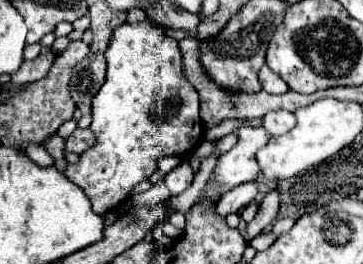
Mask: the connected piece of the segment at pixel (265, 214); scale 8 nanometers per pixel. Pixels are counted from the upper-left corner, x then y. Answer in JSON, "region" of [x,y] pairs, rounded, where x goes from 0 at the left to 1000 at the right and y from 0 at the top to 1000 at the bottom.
{"region":[[[747,723],[741,739],[730,739],[730,754],[713,769],[713,807],[702,814],[702,830],[691,845],[680,845],[680,898],[697,905],[702,890],[725,883],[725,867],[758,830],[769,799],[769,731],[763,723]]]}

